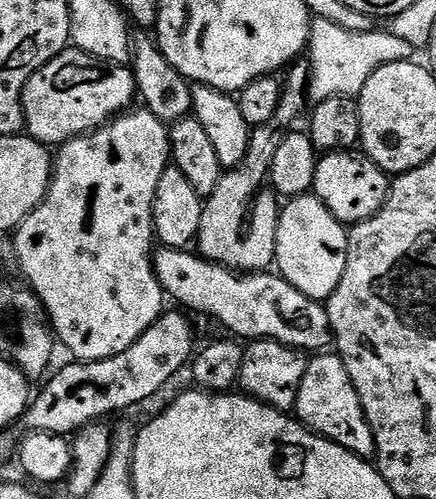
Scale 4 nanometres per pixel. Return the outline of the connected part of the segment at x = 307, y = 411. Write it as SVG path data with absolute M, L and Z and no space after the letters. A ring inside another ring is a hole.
M316 354L309 359L302 386L298 390L295 419L309 432L324 436L330 442L350 450L354 455L361 456L363 460L371 461L376 455L376 443L370 430L370 422L362 410L358 390L354 390L354 382L339 356L326 355L328 354Z

